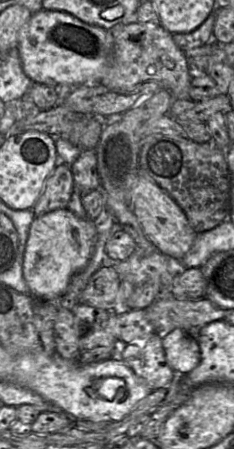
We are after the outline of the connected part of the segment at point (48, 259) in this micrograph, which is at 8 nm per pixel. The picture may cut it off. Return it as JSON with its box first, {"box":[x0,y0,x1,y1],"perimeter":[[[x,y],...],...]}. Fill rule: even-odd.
{"box":[23,208,97,301],"perimeter":[[[68,208],[35,217],[30,226],[23,261],[23,277],[30,293],[43,300],[57,301],[73,275],[89,262],[97,235],[97,227],[92,220],[78,218]]]}

